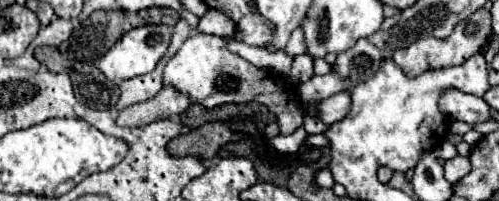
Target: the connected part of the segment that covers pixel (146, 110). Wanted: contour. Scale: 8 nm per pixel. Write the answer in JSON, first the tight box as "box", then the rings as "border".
{"box":[115,84,191,126],"border":[[[167,84],[161,88],[161,92],[157,92],[157,96],[153,96],[153,100],[145,100],[121,110],[115,122],[119,126],[145,126],[155,120],[165,120],[173,114],[181,114],[189,104],[191,100],[185,94]]]}

